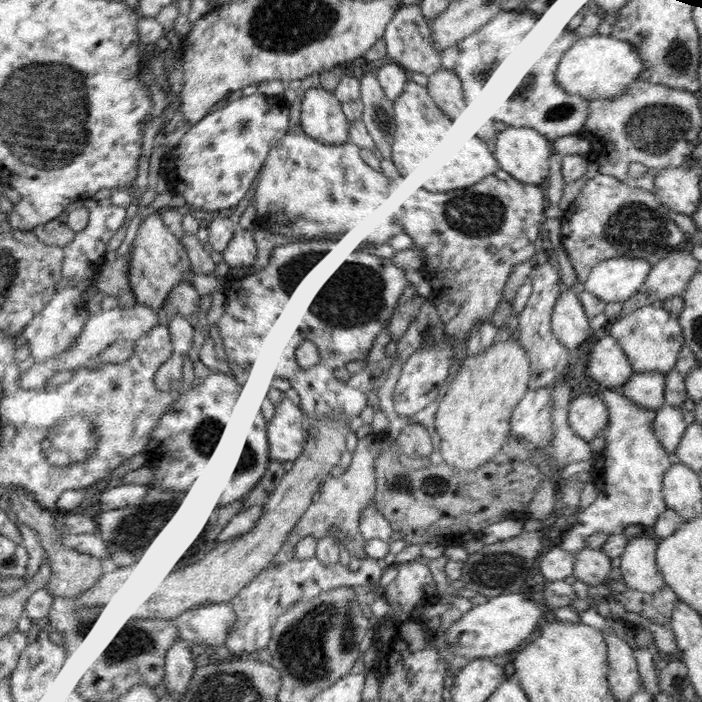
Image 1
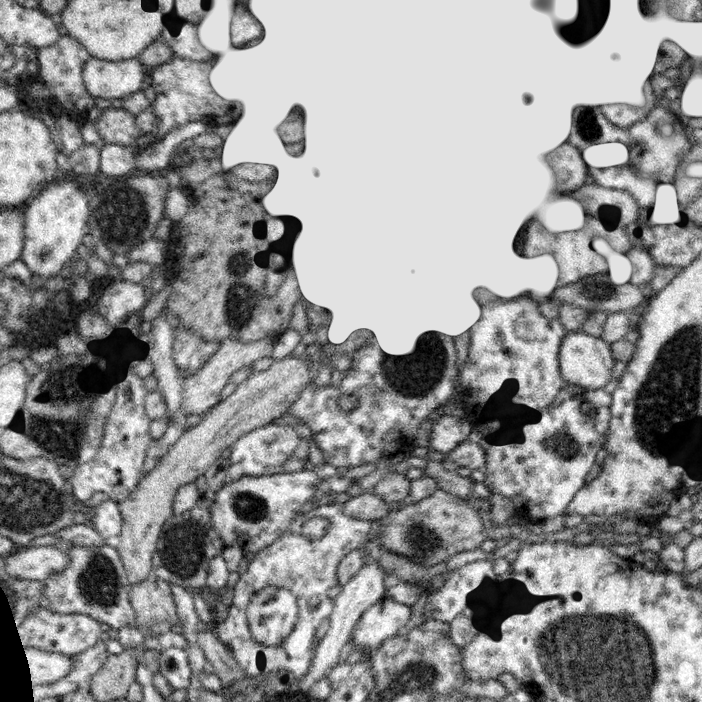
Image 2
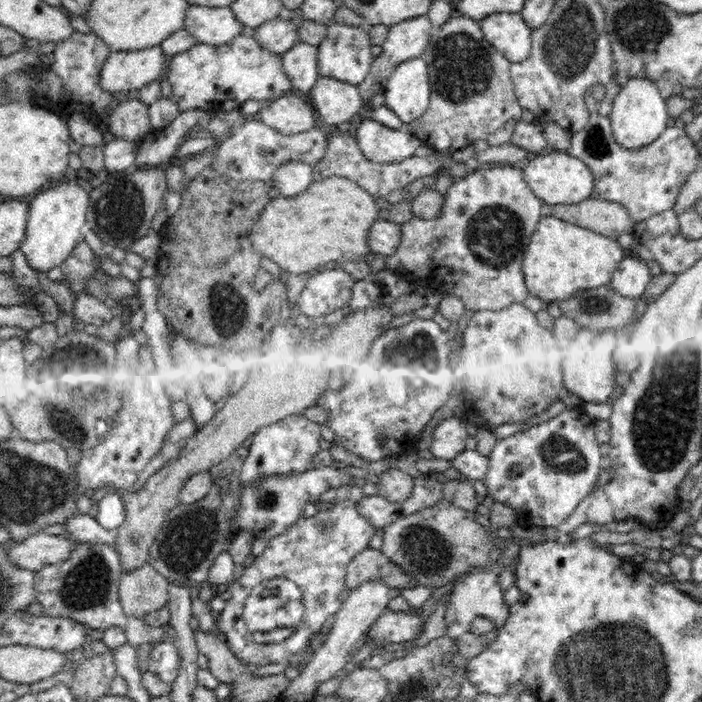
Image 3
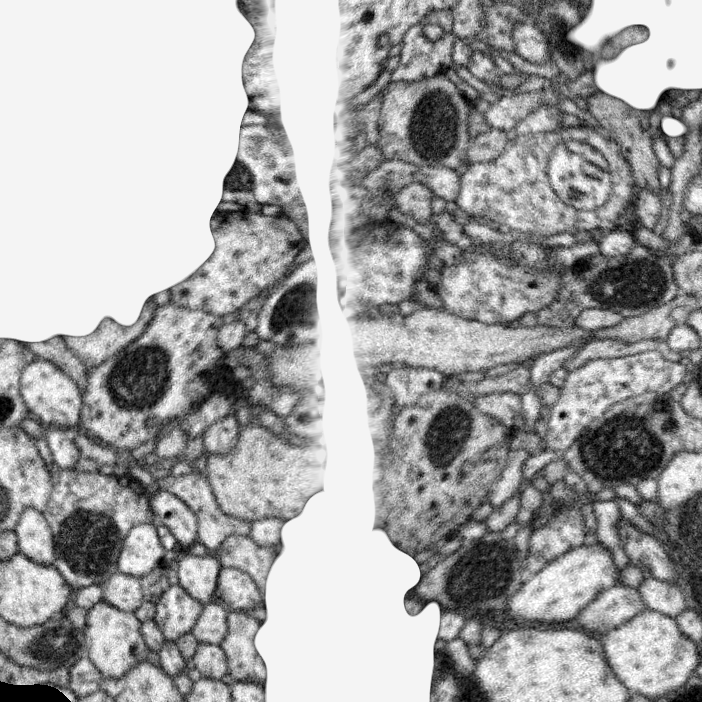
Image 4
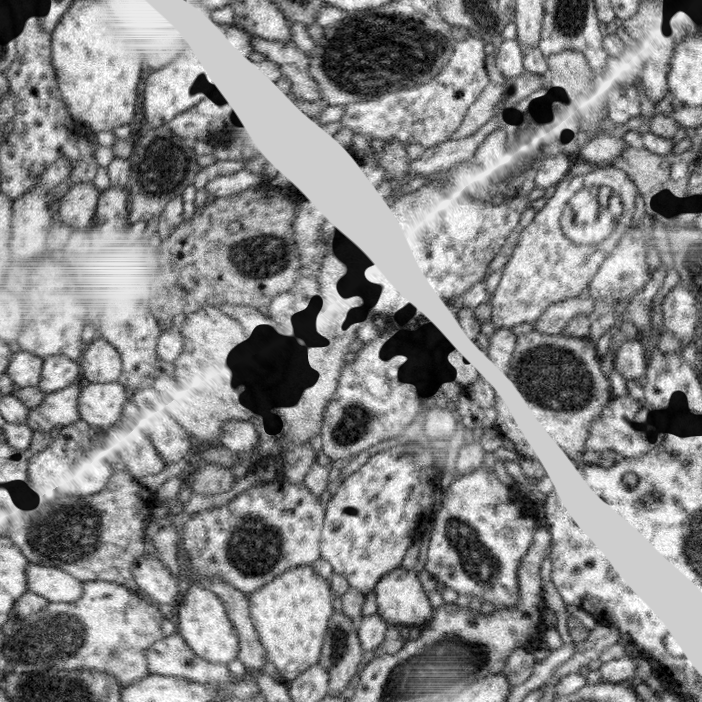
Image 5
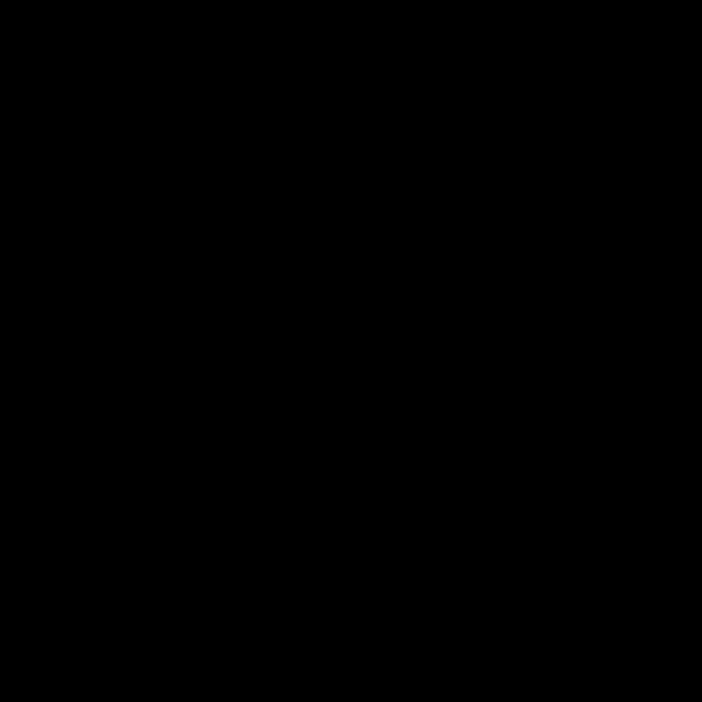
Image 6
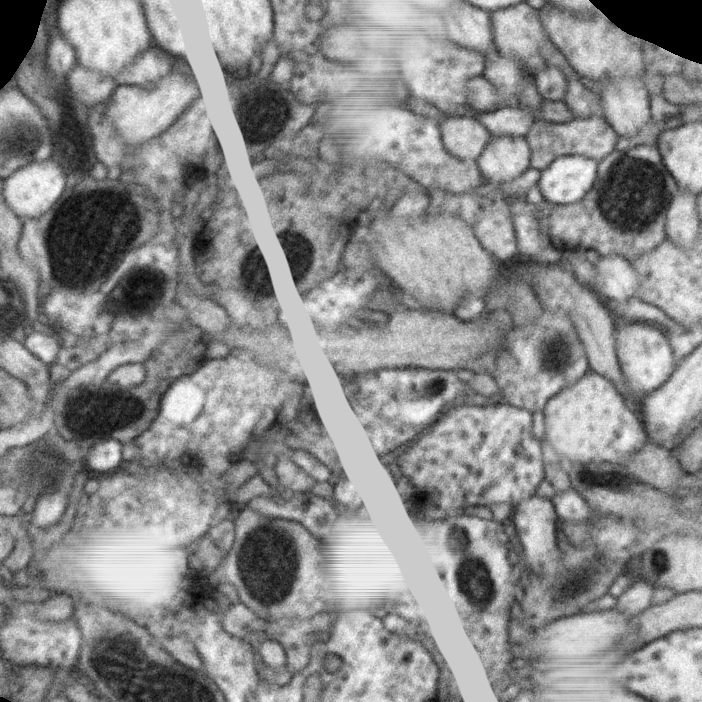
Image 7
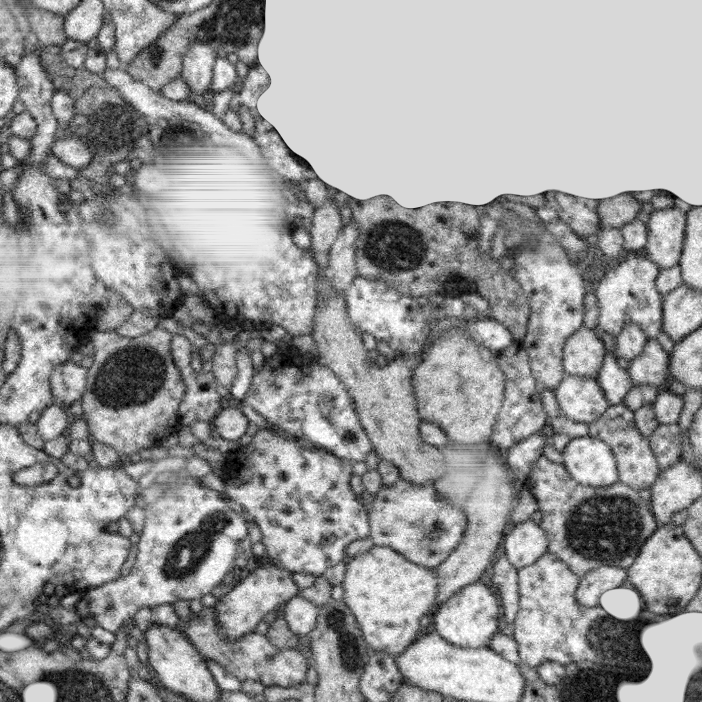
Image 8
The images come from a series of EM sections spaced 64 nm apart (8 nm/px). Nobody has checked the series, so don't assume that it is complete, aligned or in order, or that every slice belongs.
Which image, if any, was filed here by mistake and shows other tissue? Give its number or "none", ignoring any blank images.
none

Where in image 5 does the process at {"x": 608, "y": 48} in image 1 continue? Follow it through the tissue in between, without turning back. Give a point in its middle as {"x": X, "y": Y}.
{"x": 159, "y": 701}

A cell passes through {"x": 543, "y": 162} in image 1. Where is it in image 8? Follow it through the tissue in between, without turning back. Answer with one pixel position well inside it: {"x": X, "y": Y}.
{"x": 469, "y": 619}

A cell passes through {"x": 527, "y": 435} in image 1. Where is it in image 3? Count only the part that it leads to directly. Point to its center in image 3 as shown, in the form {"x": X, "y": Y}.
{"x": 292, "y": 177}

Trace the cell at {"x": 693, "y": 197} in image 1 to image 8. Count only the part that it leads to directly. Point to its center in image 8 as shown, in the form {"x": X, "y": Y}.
{"x": 595, "y": 588}

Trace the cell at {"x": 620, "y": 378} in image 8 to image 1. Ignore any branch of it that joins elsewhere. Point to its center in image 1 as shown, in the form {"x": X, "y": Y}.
{"x": 652, "y": 338}

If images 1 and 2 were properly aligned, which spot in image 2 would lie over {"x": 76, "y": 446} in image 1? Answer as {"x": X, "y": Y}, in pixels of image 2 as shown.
{"x": 266, "y": 609}

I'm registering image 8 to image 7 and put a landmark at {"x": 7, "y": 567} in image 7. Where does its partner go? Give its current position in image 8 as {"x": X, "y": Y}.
{"x": 12, "y": 143}

